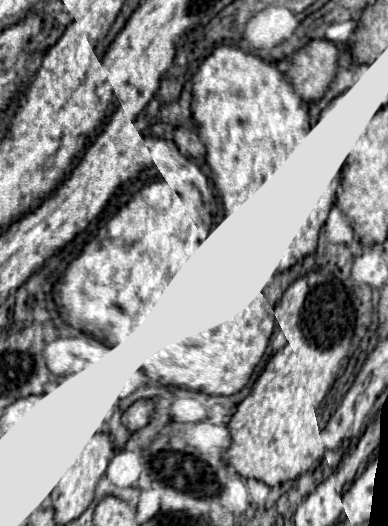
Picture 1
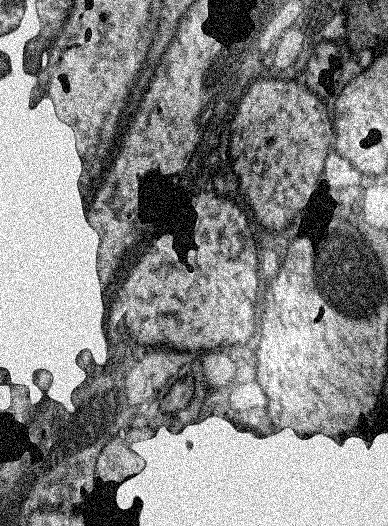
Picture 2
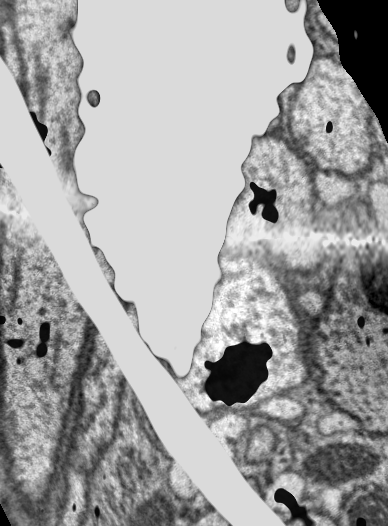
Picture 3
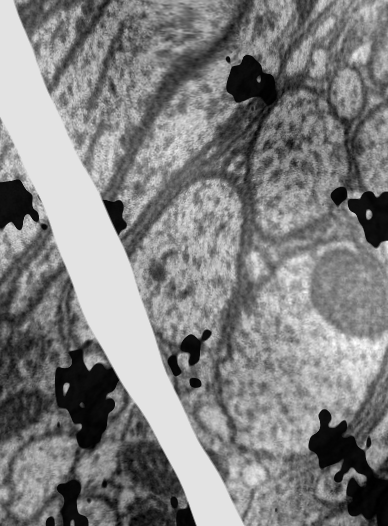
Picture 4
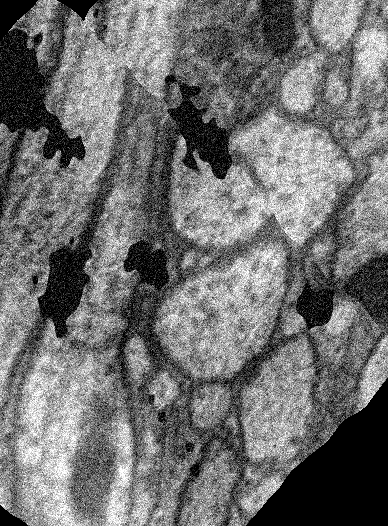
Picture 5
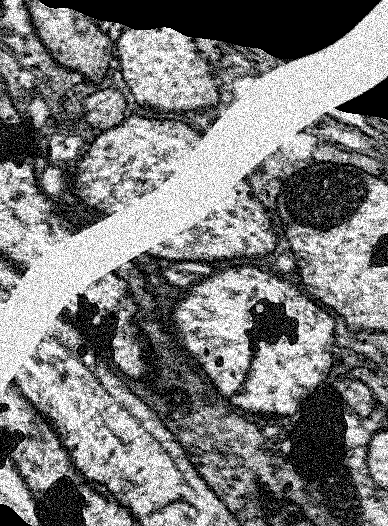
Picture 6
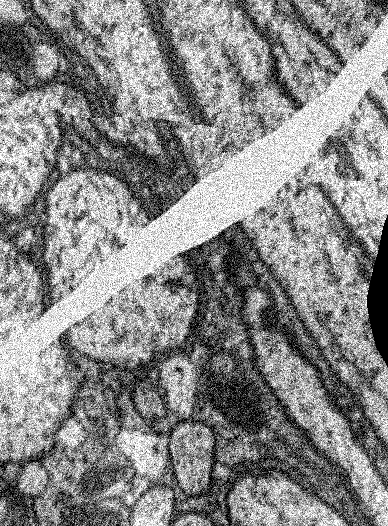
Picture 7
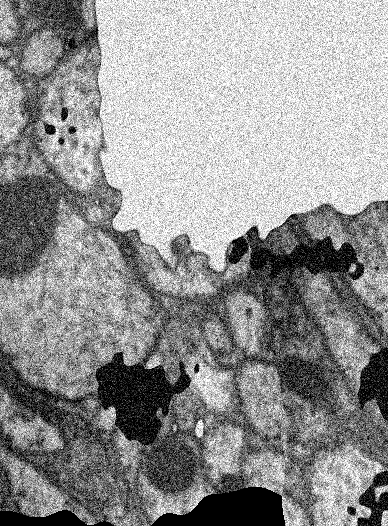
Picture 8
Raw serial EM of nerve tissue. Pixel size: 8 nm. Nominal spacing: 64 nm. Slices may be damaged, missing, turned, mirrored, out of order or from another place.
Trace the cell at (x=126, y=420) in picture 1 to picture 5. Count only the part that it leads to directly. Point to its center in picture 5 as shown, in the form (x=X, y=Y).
(x=336, y=91)

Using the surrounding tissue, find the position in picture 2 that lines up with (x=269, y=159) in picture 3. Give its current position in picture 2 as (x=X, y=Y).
(x=310, y=115)

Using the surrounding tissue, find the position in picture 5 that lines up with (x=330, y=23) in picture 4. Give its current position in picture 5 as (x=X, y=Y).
(x=149, y=435)

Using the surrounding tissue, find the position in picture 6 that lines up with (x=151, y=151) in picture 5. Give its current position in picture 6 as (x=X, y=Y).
(x=188, y=393)

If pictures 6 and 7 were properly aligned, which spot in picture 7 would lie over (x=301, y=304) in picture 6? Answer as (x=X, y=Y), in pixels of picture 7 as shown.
(x=61, y=281)

